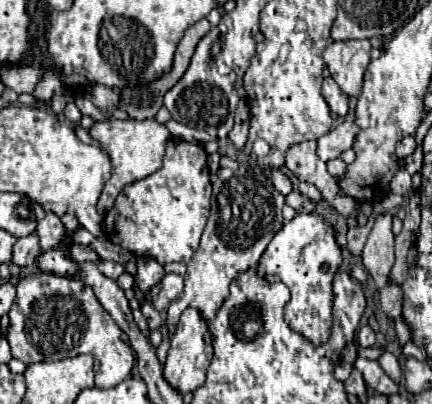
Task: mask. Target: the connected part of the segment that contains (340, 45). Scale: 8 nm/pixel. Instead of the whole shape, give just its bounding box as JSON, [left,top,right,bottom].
[323,40,371,96]

